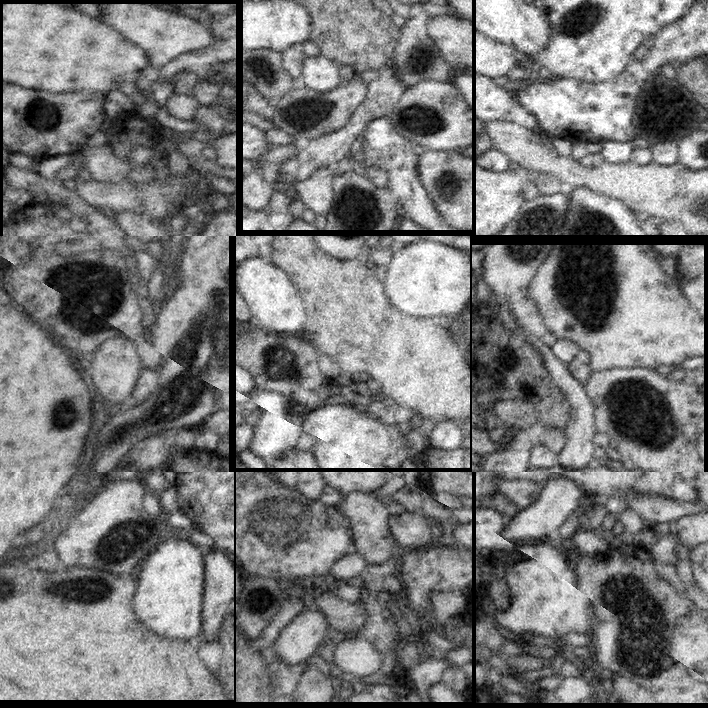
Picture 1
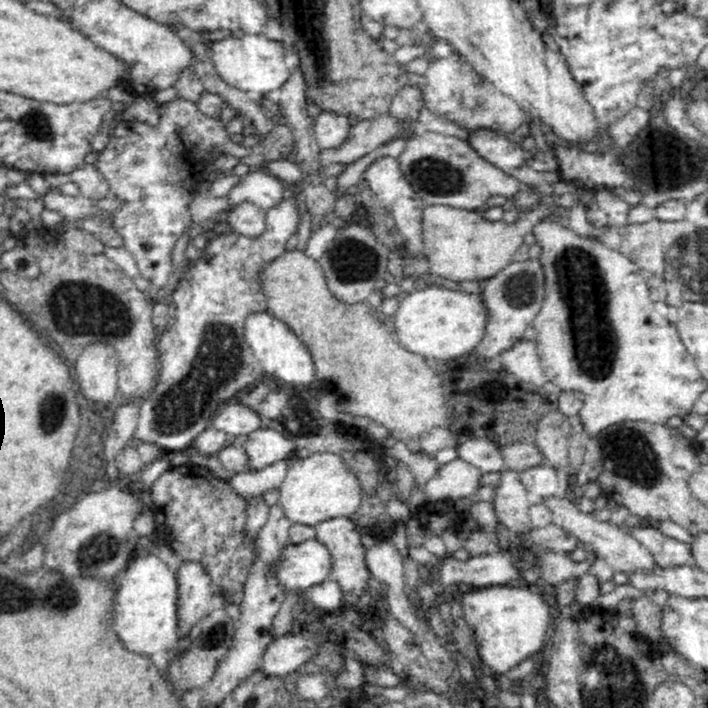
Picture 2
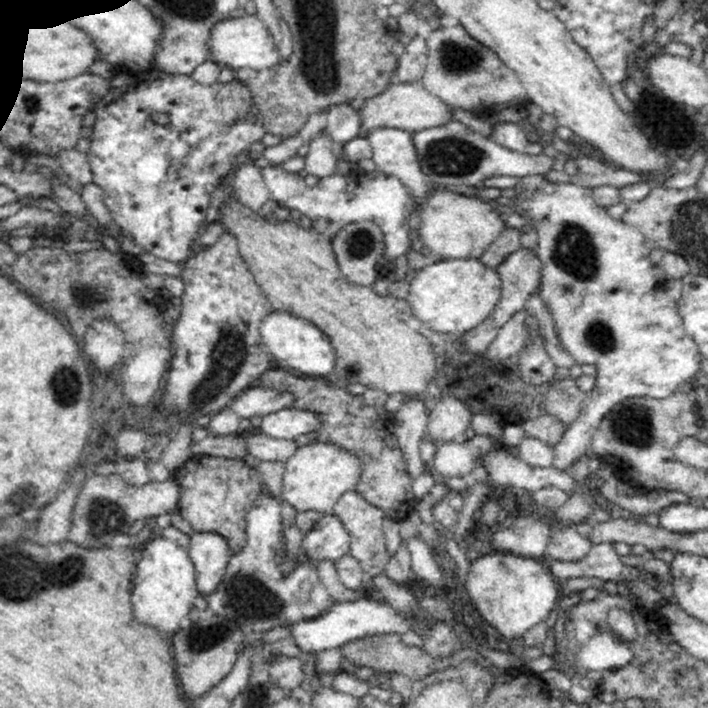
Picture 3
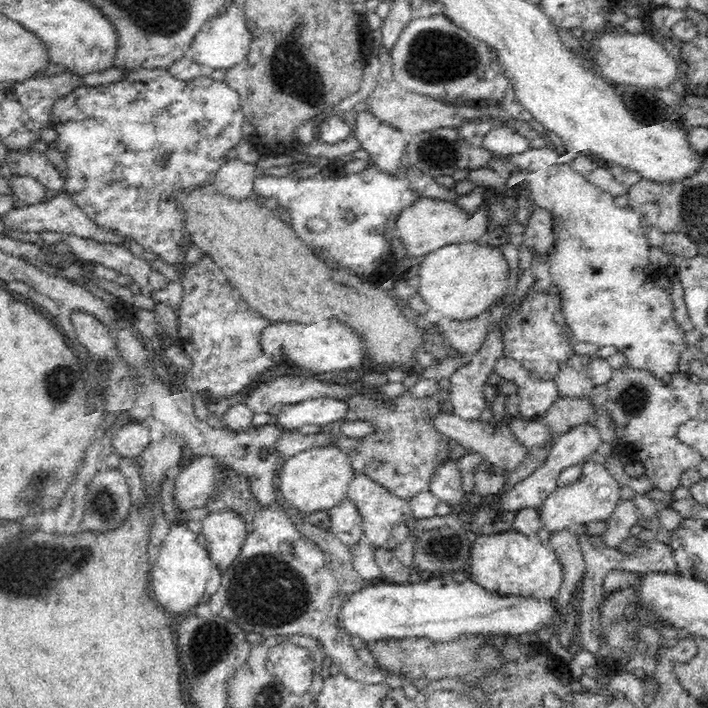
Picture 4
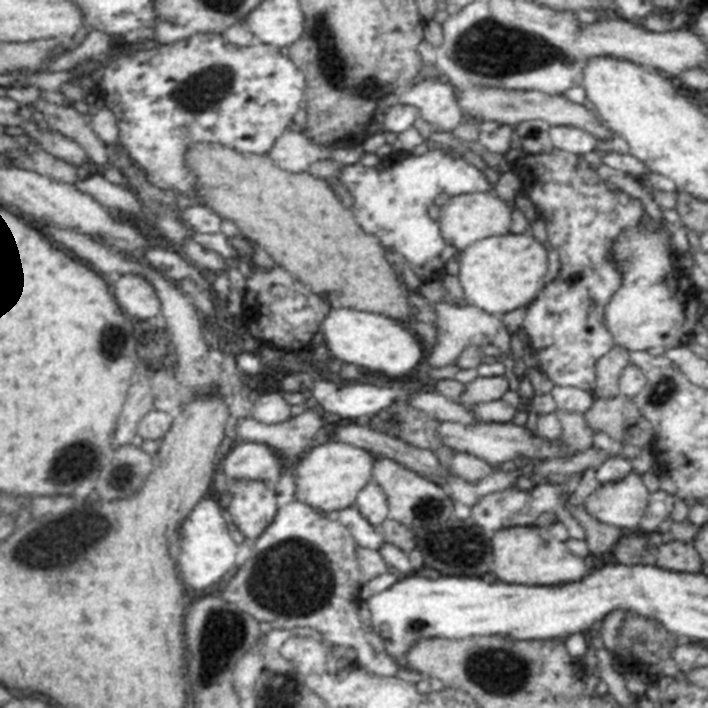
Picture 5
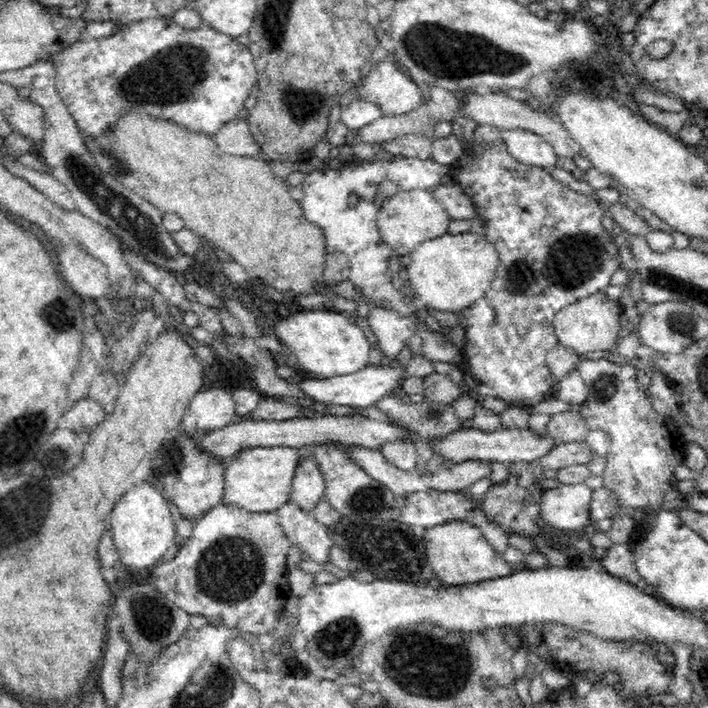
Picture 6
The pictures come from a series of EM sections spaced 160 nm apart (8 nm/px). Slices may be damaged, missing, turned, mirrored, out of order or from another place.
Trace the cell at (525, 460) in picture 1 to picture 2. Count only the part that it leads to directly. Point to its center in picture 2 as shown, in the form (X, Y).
(512, 503)

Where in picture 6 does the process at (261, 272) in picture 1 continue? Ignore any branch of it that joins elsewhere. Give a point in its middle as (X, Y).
(326, 343)

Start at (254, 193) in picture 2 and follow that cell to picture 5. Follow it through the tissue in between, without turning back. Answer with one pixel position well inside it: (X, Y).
(393, 201)

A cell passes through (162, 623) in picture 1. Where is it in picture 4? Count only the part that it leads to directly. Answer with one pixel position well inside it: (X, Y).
(179, 580)

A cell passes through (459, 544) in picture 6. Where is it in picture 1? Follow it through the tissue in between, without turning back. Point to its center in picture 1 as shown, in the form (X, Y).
(551, 596)

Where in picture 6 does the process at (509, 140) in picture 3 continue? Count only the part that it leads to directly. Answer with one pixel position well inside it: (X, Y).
(527, 148)

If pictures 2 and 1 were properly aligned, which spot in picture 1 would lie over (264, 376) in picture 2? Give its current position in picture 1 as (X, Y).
(267, 336)

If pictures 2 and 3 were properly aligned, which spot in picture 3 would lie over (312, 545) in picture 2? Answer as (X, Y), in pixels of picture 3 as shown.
(323, 527)

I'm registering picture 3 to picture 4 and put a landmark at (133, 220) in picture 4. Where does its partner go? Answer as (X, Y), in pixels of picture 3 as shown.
(150, 212)

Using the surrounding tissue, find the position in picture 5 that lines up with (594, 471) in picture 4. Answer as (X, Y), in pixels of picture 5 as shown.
(621, 475)

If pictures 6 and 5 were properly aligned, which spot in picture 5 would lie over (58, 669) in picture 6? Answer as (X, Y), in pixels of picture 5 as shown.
(126, 680)

